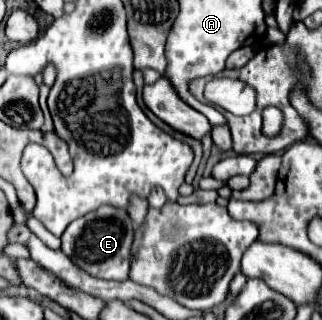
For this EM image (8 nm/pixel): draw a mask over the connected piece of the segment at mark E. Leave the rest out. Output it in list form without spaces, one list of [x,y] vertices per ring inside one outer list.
[[[101,205],[99,209],[87,213],[81,219],[69,223],[61,235],[61,251],[83,271],[99,279],[129,279],[131,265],[131,243],[133,243],[135,225],[125,209],[113,205]]]

